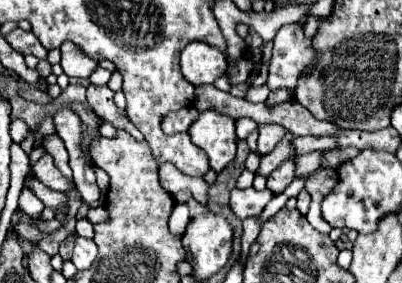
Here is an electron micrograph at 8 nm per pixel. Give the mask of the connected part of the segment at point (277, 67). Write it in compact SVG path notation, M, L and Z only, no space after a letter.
M286 24L274 36L272 44L266 86L272 92L280 88L294 90L298 78L316 66L316 50L312 48L312 40L304 36L302 24Z

